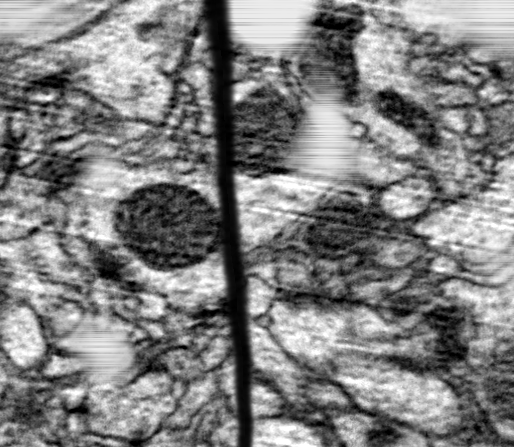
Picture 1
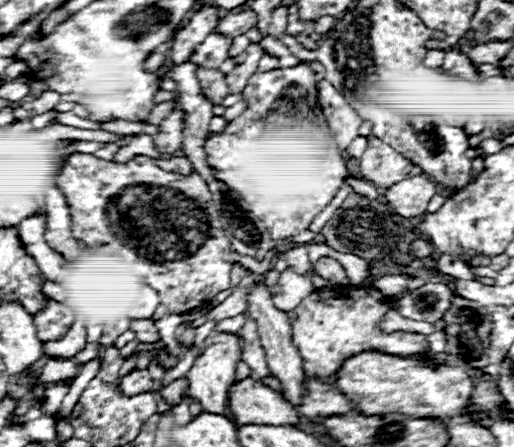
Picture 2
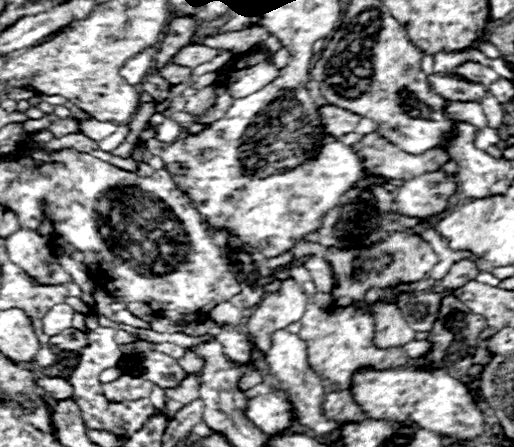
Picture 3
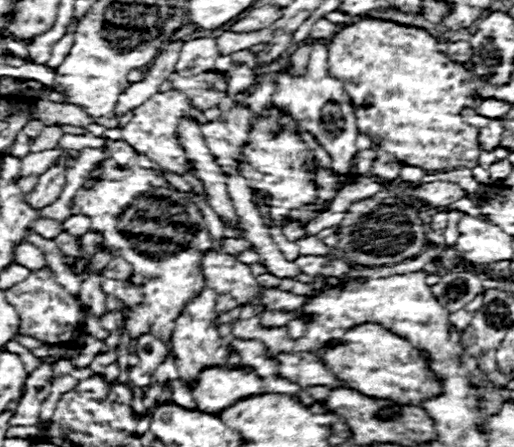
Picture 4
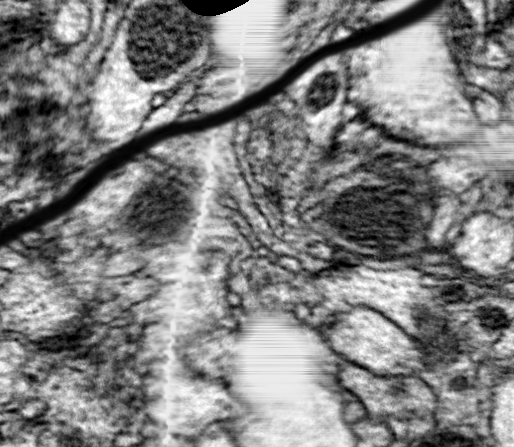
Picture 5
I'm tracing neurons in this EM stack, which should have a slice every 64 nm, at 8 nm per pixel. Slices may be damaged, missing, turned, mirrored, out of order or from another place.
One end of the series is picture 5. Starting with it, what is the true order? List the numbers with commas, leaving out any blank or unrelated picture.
5, 4, 2, 1, 3

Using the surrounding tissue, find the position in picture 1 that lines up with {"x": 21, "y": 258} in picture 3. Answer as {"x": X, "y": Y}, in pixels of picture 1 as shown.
{"x": 33, "y": 257}

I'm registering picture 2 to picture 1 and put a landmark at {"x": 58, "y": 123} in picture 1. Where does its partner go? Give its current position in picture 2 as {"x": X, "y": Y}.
{"x": 29, "y": 117}

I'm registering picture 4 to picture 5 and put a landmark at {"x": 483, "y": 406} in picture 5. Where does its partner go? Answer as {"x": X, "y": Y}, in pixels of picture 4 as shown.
{"x": 480, "y": 429}

